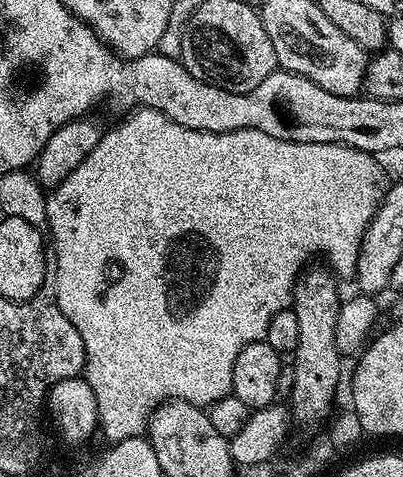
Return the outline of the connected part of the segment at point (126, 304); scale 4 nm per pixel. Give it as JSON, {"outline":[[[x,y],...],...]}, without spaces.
{"outline":[[[141,107],[127,112],[123,117],[126,118],[111,133],[110,130],[103,132],[100,143],[96,143],[96,147],[92,147],[92,155],[88,155],[88,159],[84,159],[84,163],[80,163],[80,167],[76,167],[76,171],[72,171],[72,175],[68,175],[68,179],[64,179],[64,183],[57,185],[46,199],[46,225],[48,230],[50,229],[48,237],[54,243],[54,262],[58,268],[54,276],[54,290],[58,296],[58,306],[60,311],[64,311],[64,315],[68,315],[72,327],[76,327],[76,331],[80,331],[80,339],[84,341],[84,351],[86,352],[84,376],[86,382],[92,387],[92,395],[96,395],[100,433],[103,433],[108,439],[107,442],[110,443],[123,441],[129,437],[143,436],[150,424],[150,414],[166,401],[187,401],[199,407],[209,407],[215,405],[220,399],[231,396],[232,367],[236,367],[236,355],[240,355],[240,351],[244,351],[244,347],[248,347],[248,343],[264,341],[268,331],[268,323],[272,323],[272,315],[291,308],[294,299],[294,285],[298,281],[298,274],[303,272],[304,266],[307,264],[305,261],[309,257],[327,257],[330,260],[328,262],[329,268],[339,278],[353,278],[356,259],[360,251],[360,243],[364,239],[364,231],[368,227],[372,215],[377,211],[378,203],[382,200],[384,192],[382,169],[374,162],[377,160],[371,154],[359,149],[353,149],[347,145],[337,145],[336,143],[292,143],[291,141],[272,139],[272,135],[264,135],[264,131],[256,131],[255,129],[241,129],[231,133],[216,133],[213,131],[201,133],[198,129],[189,129],[191,127],[189,124],[174,121],[160,111]]]}

